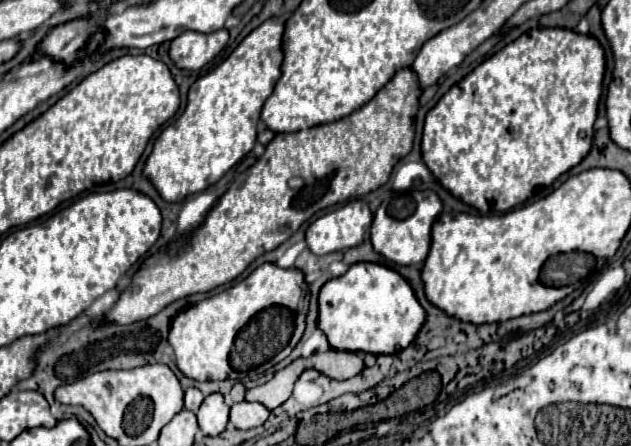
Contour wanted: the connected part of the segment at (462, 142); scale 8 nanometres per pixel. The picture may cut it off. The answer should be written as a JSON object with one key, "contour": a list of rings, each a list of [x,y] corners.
{"contour":[[[535,28],[525,34],[521,34],[517,40],[507,44],[503,50],[481,62],[471,74],[467,74],[459,84],[455,84],[439,102],[435,108],[427,112],[425,118],[425,130],[423,130],[423,142],[421,142],[421,152],[423,152],[423,162],[427,168],[433,172],[433,176],[459,200],[465,204],[477,208],[483,214],[491,212],[507,212],[513,206],[519,206],[527,202],[533,196],[533,190],[539,186],[551,186],[561,174],[569,172],[573,166],[577,166],[587,154],[593,144],[593,124],[597,120],[597,108],[603,92],[603,76],[605,76],[605,50],[599,44],[597,38],[589,34],[577,34],[567,28]]]}

